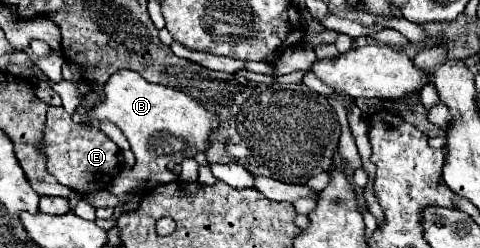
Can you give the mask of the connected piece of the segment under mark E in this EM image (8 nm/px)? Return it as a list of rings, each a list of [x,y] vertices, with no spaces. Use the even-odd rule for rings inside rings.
[[[49,107],[39,151],[47,157],[47,173],[81,197],[107,189],[113,177],[121,171],[119,147],[103,135],[97,125],[77,125],[63,107]]]

